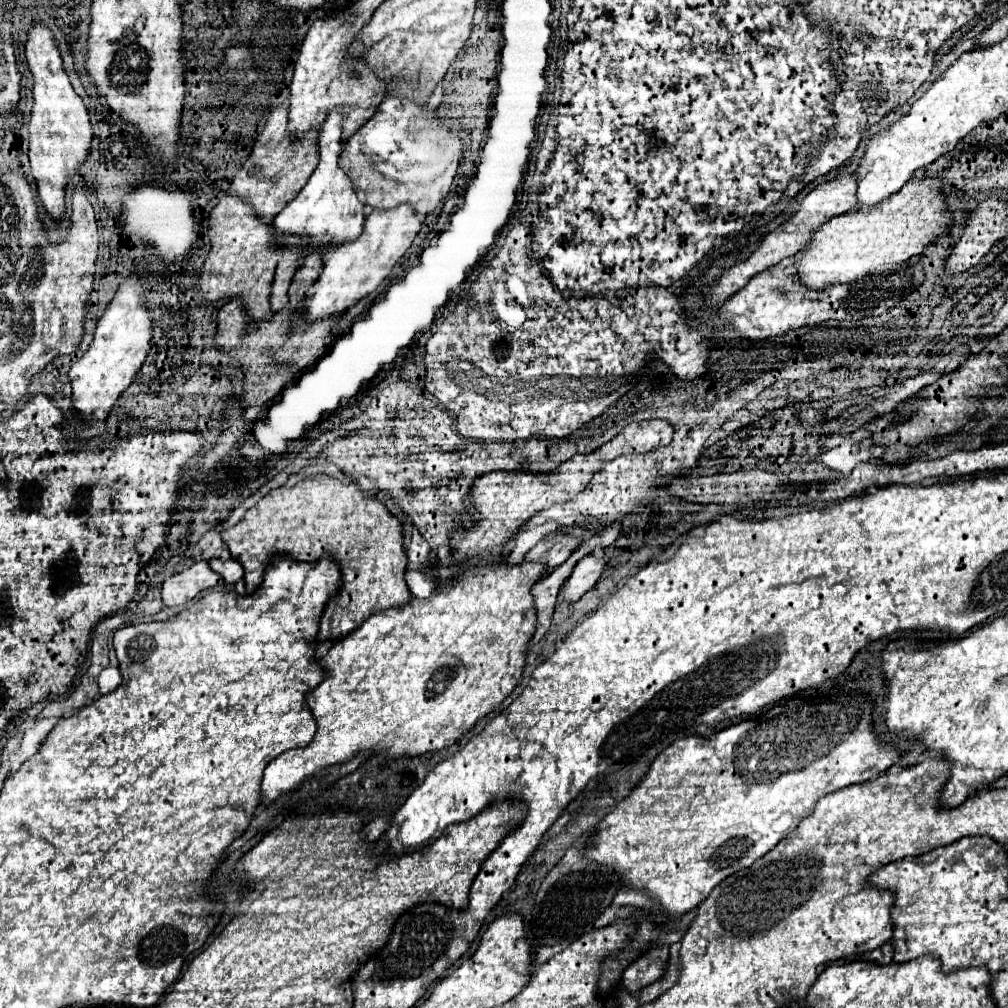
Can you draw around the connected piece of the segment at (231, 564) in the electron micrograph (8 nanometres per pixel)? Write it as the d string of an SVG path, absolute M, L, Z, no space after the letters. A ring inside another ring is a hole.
M230 558L230 560L226 560L226 562L222 562L222 560L210 560L208 562L210 564L210 568L214 570L214 572L218 572L222 578L224 578L224 582L228 582L228 584L236 584L238 580L242 580L242 576L244 576L244 570L242 570L242 566L240 566L240 562L236 562L234 558Z

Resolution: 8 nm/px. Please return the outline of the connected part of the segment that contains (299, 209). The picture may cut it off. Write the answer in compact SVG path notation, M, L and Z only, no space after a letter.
M328 112L326 122L320 128L320 164L312 172L308 184L298 192L298 196L286 204L286 208L272 220L278 234L306 234L310 236L310 246L342 244L356 240L364 228L364 204L360 204L350 178L338 166L342 152L342 116L340 112Z

